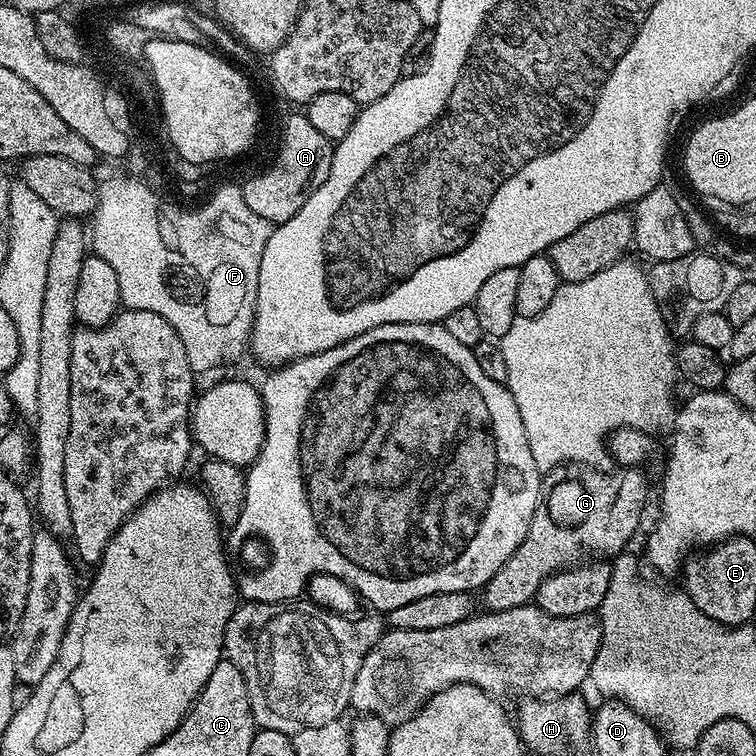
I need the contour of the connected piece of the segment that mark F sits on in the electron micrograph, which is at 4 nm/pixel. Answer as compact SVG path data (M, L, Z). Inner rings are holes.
M123 175L112 176L99 185L100 198L90 217L91 251L110 262L114 274L118 274L121 305L150 310L166 318L178 338L182 338L182 346L186 346L186 358L190 358L193 373L208 372L243 352L245 355L256 313L258 266L262 266L262 250L266 250L273 224L266 218L258 218L258 214L246 206L239 183L222 185L209 204L191 212L168 200L160 200L151 183L135 175Z

